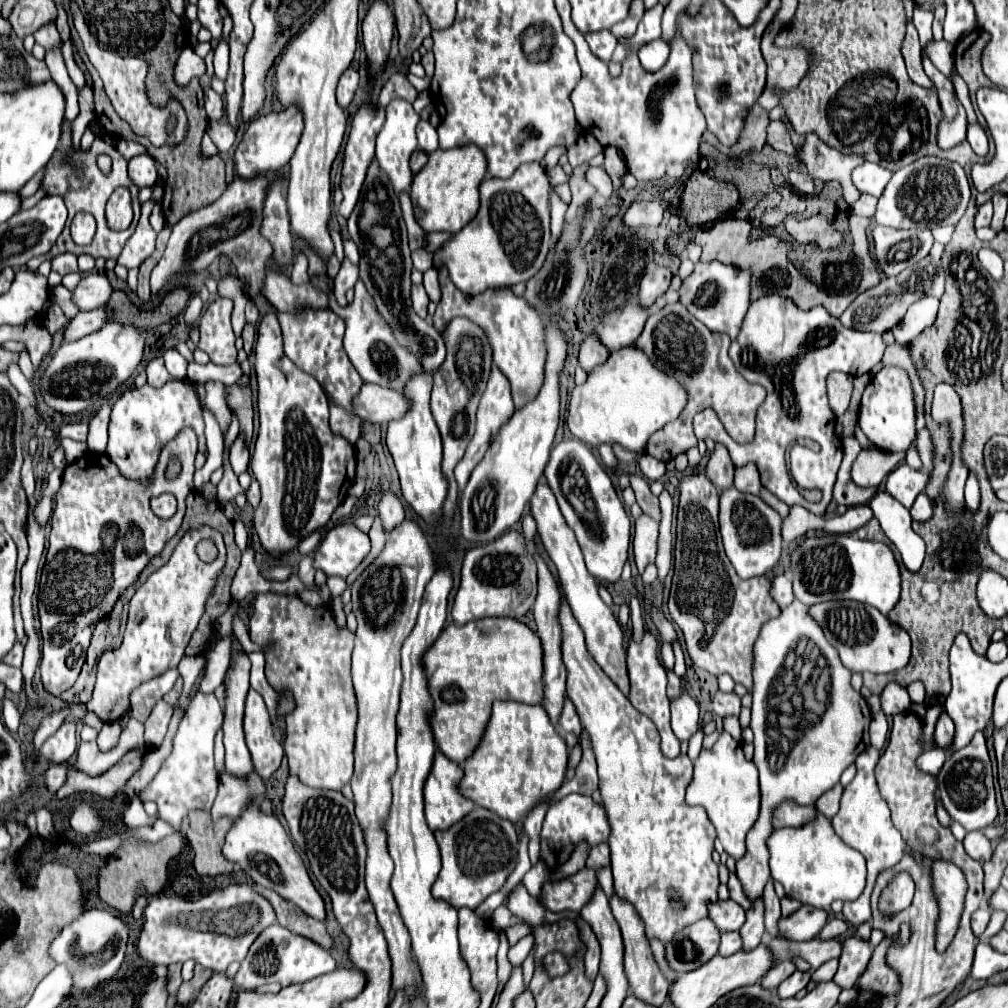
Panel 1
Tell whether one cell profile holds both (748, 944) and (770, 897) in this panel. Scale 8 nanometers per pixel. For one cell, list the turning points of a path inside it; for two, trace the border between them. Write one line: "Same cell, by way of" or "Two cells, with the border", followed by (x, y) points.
Two cells, with the border (762, 895), (764, 898), (765, 905), (764, 927), (766, 936)

